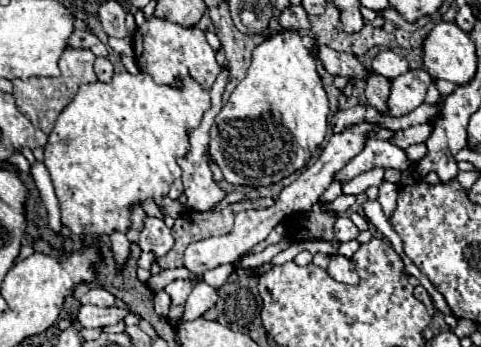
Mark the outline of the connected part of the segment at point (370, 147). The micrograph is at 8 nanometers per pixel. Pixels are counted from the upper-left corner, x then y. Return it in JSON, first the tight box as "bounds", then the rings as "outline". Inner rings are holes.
{"bounds":[335,139,415,183],"outline":[[[369,139],[365,149],[351,159],[337,175],[335,179],[345,183],[351,181],[353,177],[371,171],[373,167],[383,167],[383,169],[397,169],[397,171],[411,171],[415,165],[411,159],[405,155],[405,149],[393,145],[391,141],[383,139]]]}

